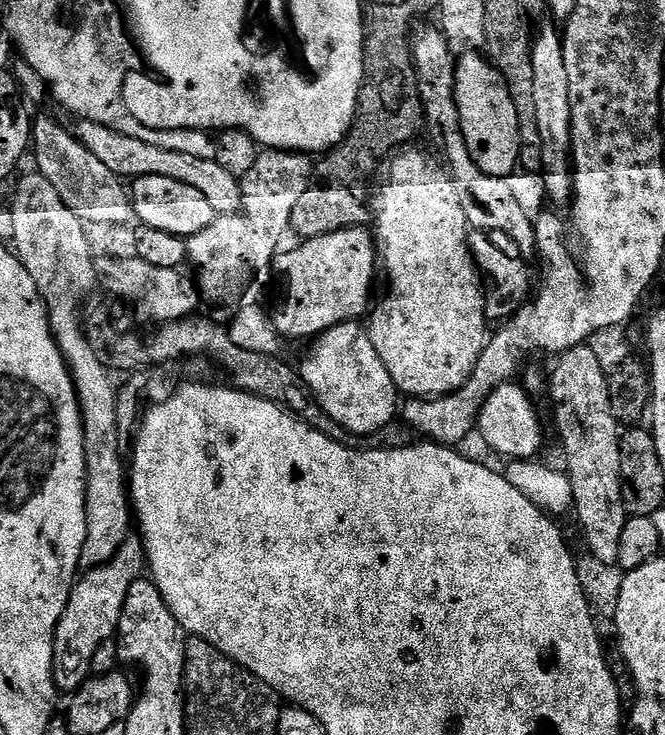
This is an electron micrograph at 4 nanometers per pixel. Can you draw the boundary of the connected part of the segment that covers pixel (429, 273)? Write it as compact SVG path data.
M416 146L393 155L388 181L374 196L376 251L383 271L384 268L388 271L388 284L392 289L377 308L375 305L371 309L372 321L367 321L366 327L370 342L374 342L374 350L378 350L378 358L382 358L382 366L390 370L397 393L408 398L448 396L457 392L472 377L490 335L490 321L484 311L482 277L468 248L470 225L466 210L462 210L462 198L458 198L458 190L441 161L432 156L419 152Z

